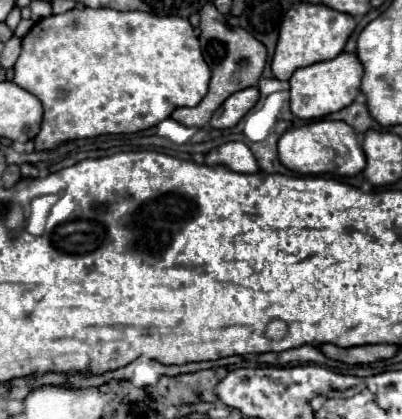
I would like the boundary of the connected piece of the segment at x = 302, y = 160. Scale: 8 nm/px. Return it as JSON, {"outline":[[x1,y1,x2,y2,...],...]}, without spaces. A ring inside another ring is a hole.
{"outline":[[314,120,300,128,286,130,278,140,280,162,298,174,328,174,336,178,356,176,366,168,366,154,352,126,340,120]]}

